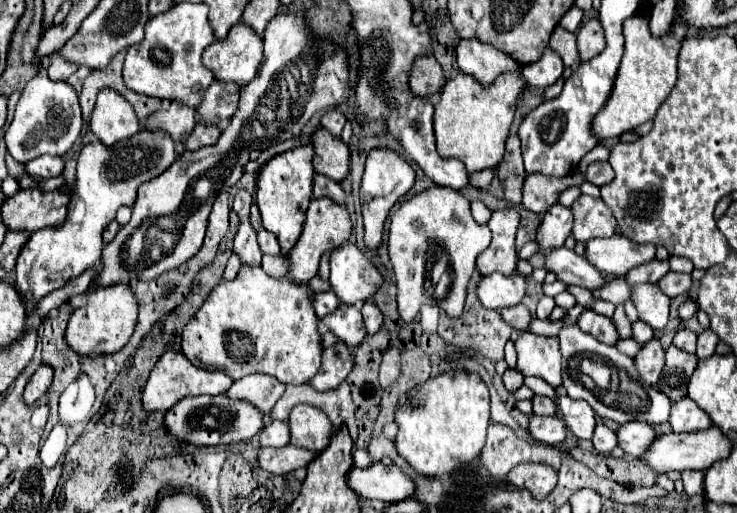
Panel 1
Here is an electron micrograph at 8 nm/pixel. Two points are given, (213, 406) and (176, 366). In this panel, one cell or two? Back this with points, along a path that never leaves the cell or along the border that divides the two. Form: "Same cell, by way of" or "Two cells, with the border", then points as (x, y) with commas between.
Two cells, with the border (165, 412), (168, 412), (178, 401), (181, 401), (186, 397), (204, 395), (216, 396), (225, 394)

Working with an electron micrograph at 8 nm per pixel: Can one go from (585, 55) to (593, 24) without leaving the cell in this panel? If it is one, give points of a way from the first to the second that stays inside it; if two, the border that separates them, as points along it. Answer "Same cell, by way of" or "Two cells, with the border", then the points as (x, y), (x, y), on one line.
Same cell, by way of (584, 50)

